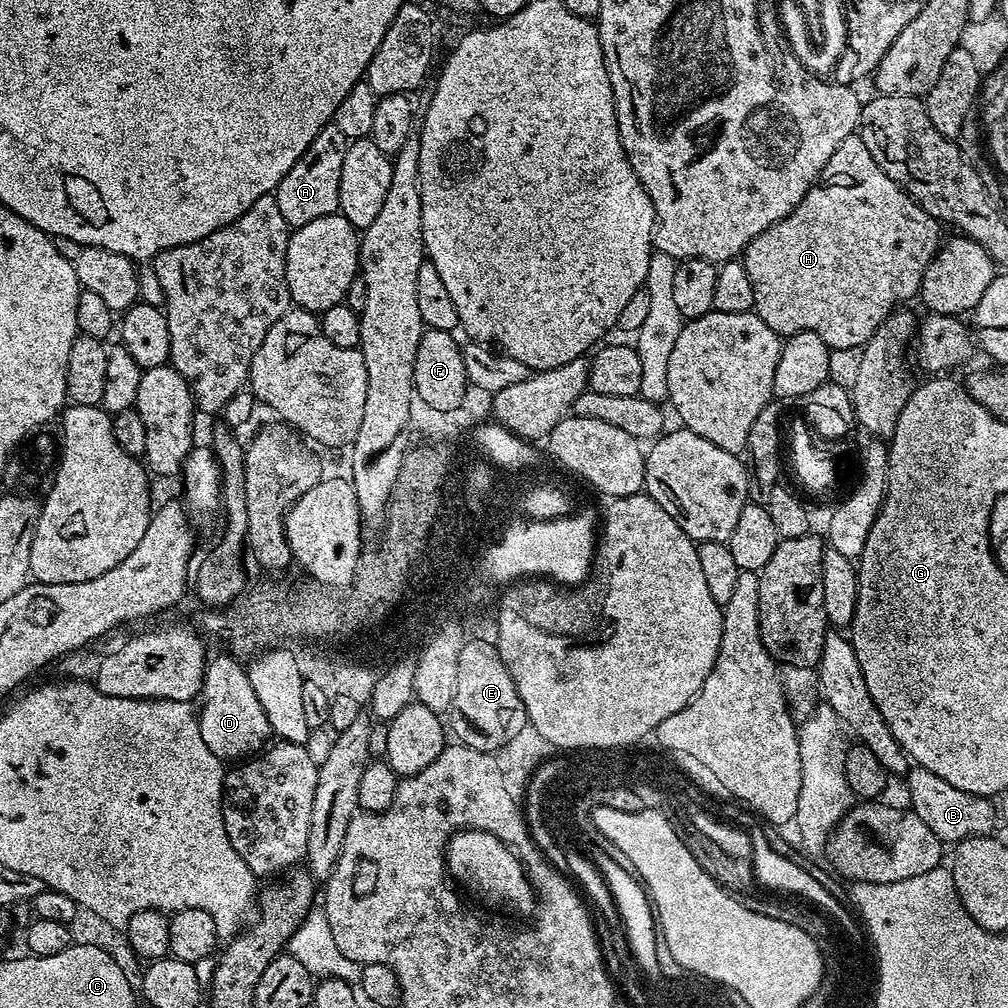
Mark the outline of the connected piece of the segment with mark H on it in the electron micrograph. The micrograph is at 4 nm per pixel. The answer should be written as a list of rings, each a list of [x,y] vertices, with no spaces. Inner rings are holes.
[[[853,134],[842,138],[838,150],[830,154],[830,162],[820,172],[819,182],[813,184],[811,190],[794,206],[794,210],[786,218],[782,218],[774,226],[762,230],[751,242],[745,246],[742,253],[742,262],[746,266],[746,274],[750,274],[750,286],[754,286],[754,311],[770,330],[774,330],[781,338],[787,338],[799,332],[813,332],[826,342],[829,350],[833,348],[858,348],[864,347],[865,342],[878,330],[878,326],[883,322],[889,313],[897,311],[901,307],[903,300],[908,300],[917,295],[920,291],[920,283],[924,277],[924,271],[928,263],[933,260],[940,251],[942,243],[942,225],[935,220],[922,206],[918,206],[911,196],[900,189],[888,175],[874,162],[870,150],[866,150],[866,142],[862,142],[859,134]]]

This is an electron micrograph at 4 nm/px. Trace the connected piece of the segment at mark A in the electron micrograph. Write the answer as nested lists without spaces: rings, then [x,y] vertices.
[[[327,124],[318,130],[318,138],[306,146],[306,154],[302,154],[302,158],[290,166],[286,178],[282,178],[274,193],[278,210],[282,210],[282,218],[286,218],[289,229],[306,226],[306,222],[314,222],[314,218],[339,213],[338,186],[342,182],[342,162],[346,158],[349,143],[346,134],[342,134],[336,124]]]

